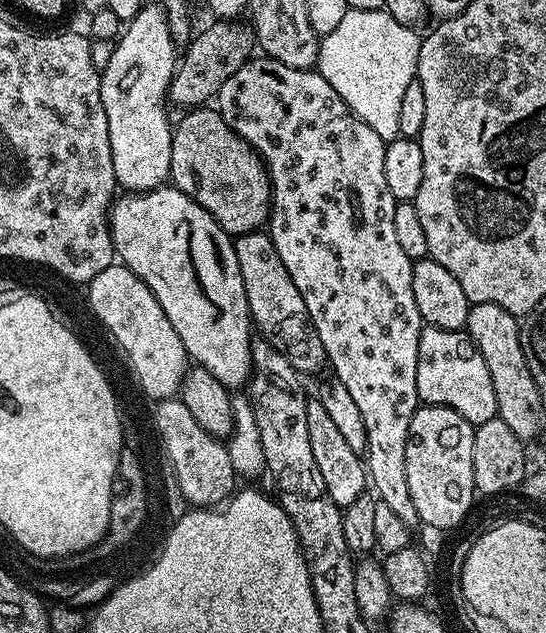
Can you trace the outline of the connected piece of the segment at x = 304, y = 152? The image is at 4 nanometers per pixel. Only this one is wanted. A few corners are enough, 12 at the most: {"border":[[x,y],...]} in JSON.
{"border":[[318,70],[216,96],[270,172],[268,234],[417,528],[424,324],[387,140]]}

